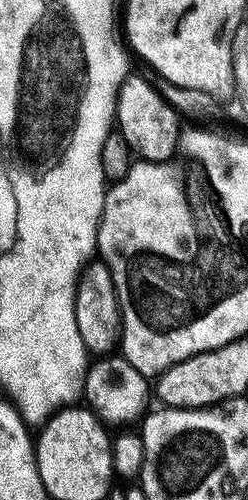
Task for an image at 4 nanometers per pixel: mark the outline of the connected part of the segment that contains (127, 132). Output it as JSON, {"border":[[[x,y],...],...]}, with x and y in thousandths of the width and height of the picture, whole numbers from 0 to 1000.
{"border":[[[512,154],[476,178],[468,260],[516,282],[528,304],[597,326],[665,326],[706,316],[726,294],[726,230],[685,212],[641,176],[589,158]]]}

